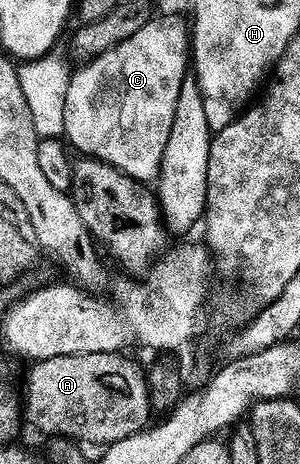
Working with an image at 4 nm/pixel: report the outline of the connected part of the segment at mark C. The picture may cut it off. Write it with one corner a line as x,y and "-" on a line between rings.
163,16
160,20
140,23
119,43
105,51
92,55
88,64
70,73
65,94
65,129
75,144
88,148
88,153
127,173
136,182
155,182
159,177
162,151
173,124
177,96
182,79
189,72
189,28
175,16

